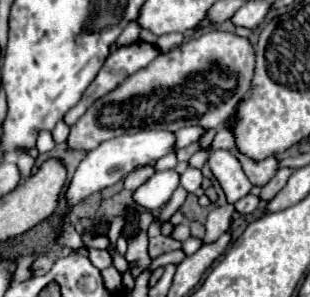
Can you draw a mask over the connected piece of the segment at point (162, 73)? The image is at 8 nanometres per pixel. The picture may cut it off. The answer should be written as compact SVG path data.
M207 31L161 53L149 67L129 75L115 91L95 101L71 127L69 147L91 151L107 139L143 129L179 131L191 125L219 129L249 91L253 71L255 51L249 39L227 31Z

